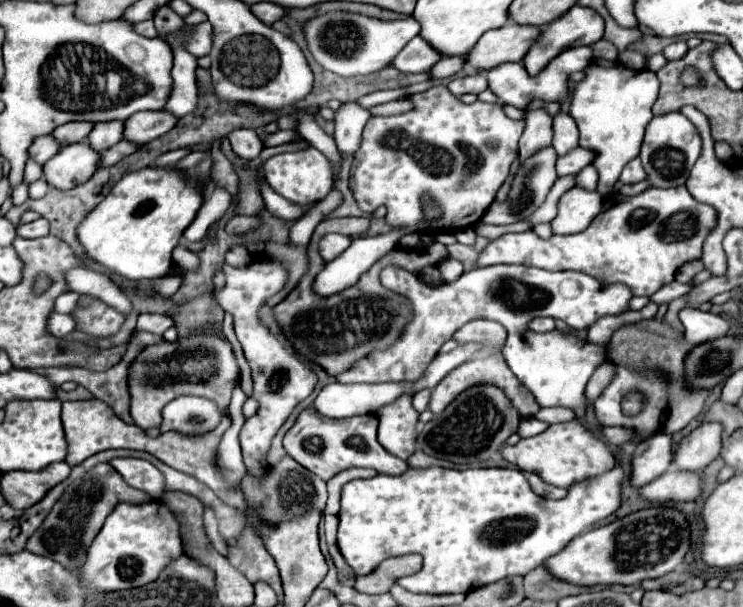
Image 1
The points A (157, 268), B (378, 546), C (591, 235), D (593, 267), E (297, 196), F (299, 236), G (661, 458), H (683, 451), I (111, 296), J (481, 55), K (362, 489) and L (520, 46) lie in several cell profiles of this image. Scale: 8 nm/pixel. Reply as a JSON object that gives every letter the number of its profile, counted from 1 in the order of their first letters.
{"A":1,"B":2,"C":3,"D":3,"E":4,"F":5,"G":6,"H":7,"I":8,"J":9,"K":2,"L":9}

